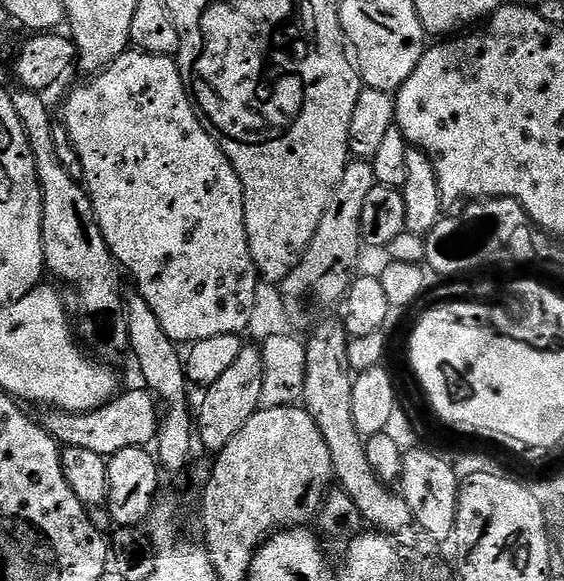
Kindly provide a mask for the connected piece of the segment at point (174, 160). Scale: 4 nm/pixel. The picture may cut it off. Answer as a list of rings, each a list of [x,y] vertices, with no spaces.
[[[127,50],[109,65],[103,72],[93,75],[81,88],[76,88],[68,96],[64,104],[64,120],[62,126],[68,132],[70,142],[82,162],[84,178],[83,187],[92,200],[92,209],[96,215],[98,226],[104,235],[108,249],[116,257],[117,265],[125,273],[136,279],[138,293],[149,304],[154,315],[161,323],[162,330],[177,345],[191,346],[202,338],[218,338],[218,334],[240,334],[250,322],[251,311],[254,310],[258,273],[254,266],[254,258],[250,258],[250,246],[246,238],[246,222],[244,221],[244,191],[242,182],[230,166],[224,151],[214,142],[214,138],[202,126],[200,117],[184,83],[180,77],[180,68],[171,56],[159,56],[139,50]]]

